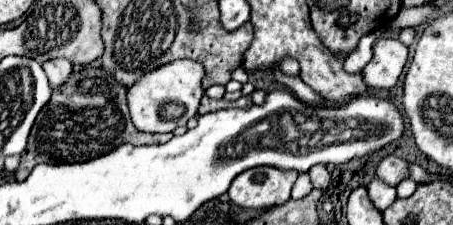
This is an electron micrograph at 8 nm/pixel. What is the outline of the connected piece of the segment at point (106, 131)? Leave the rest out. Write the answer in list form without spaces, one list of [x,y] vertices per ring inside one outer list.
[[[84,67],[82,71],[74,71],[70,81],[60,91],[54,91],[48,105],[44,105],[38,113],[28,137],[28,145],[22,153],[22,163],[16,171],[16,179],[22,181],[38,163],[80,163],[106,155],[120,143],[150,145],[166,143],[172,137],[174,133],[148,135],[134,129],[126,105],[126,89],[122,89],[122,85],[116,85],[114,77],[106,75],[104,69]]]

